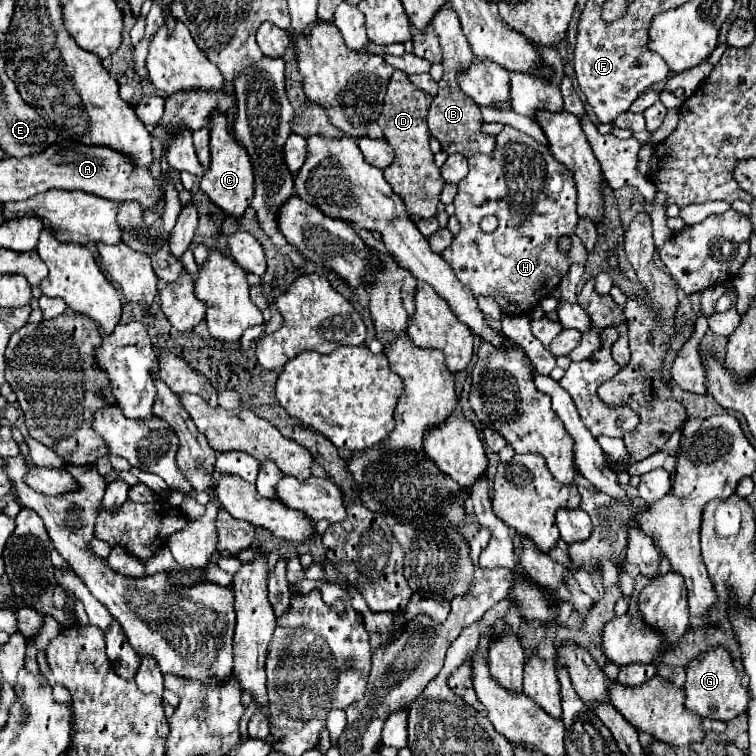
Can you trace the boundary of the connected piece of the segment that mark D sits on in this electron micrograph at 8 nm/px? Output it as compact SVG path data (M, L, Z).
M396 70L388 82L388 90L384 96L384 108L380 118L376 120L384 132L384 140L394 148L396 158L390 168L384 168L384 178L392 186L392 190L404 200L406 212L410 216L420 218L432 218L436 214L436 204L440 200L442 192L442 176L440 170L434 166L434 154L428 148L428 108L430 108L432 96L414 88L410 84L408 76L402 70Z

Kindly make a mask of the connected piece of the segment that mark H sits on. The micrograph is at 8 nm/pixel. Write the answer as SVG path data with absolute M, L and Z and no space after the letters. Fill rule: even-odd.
M504 124L502 132L496 136L496 148L490 156L470 156L470 172L458 182L458 194L454 198L456 218L460 222L460 232L452 244L442 252L442 258L452 266L456 278L472 290L472 294L494 298L504 312L504 316L528 316L552 290L556 290L566 276L572 262L586 264L588 252L582 248L582 240L574 234L578 214L576 214L576 184L572 172L554 160L548 146L536 142L534 138L518 132L516 128ZM484 216L496 216L498 228L492 234L480 230L480 220ZM560 236L572 238L570 256L562 256L556 242Z

